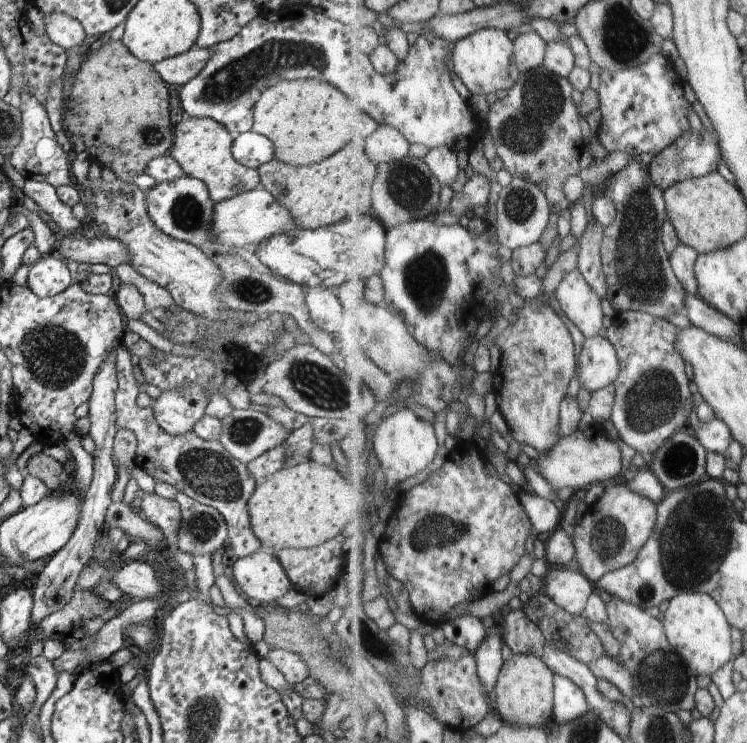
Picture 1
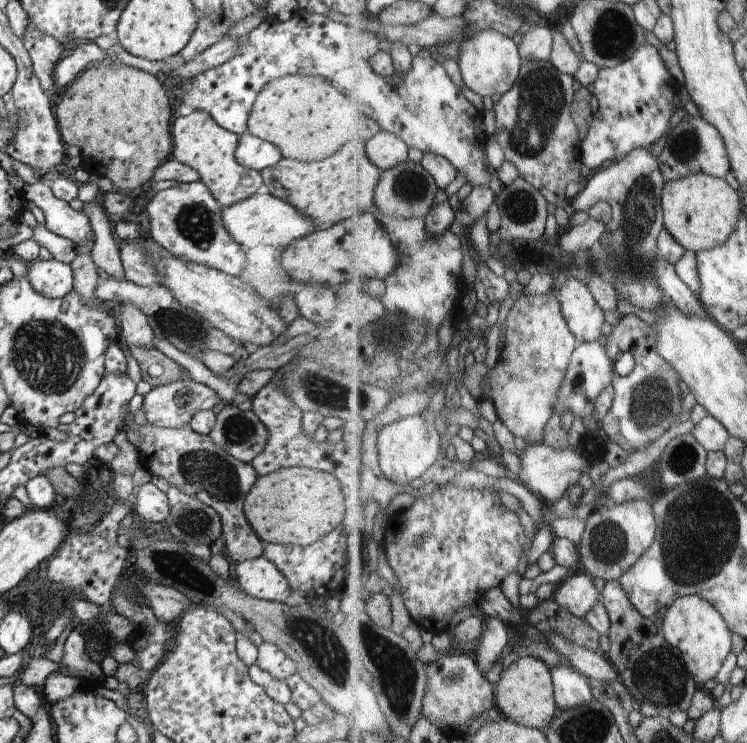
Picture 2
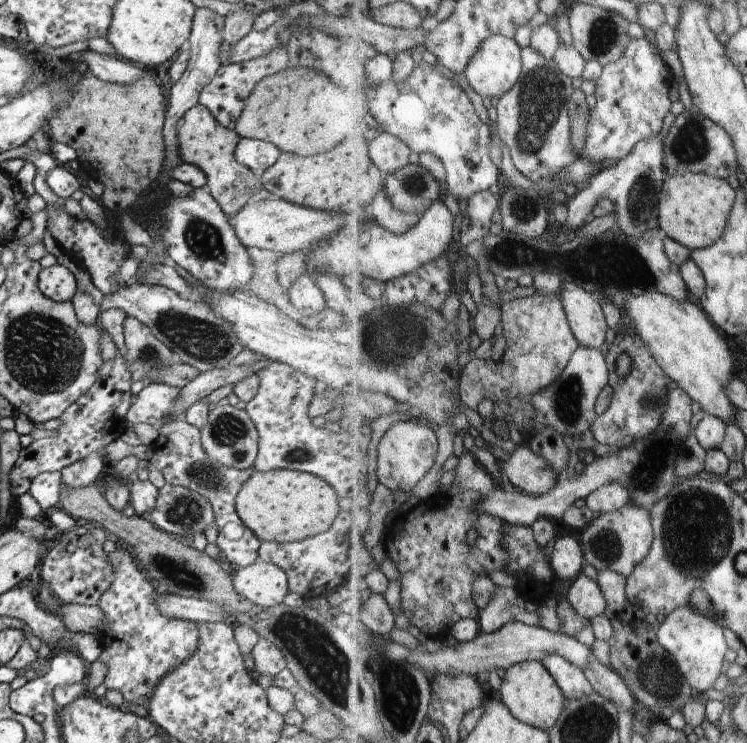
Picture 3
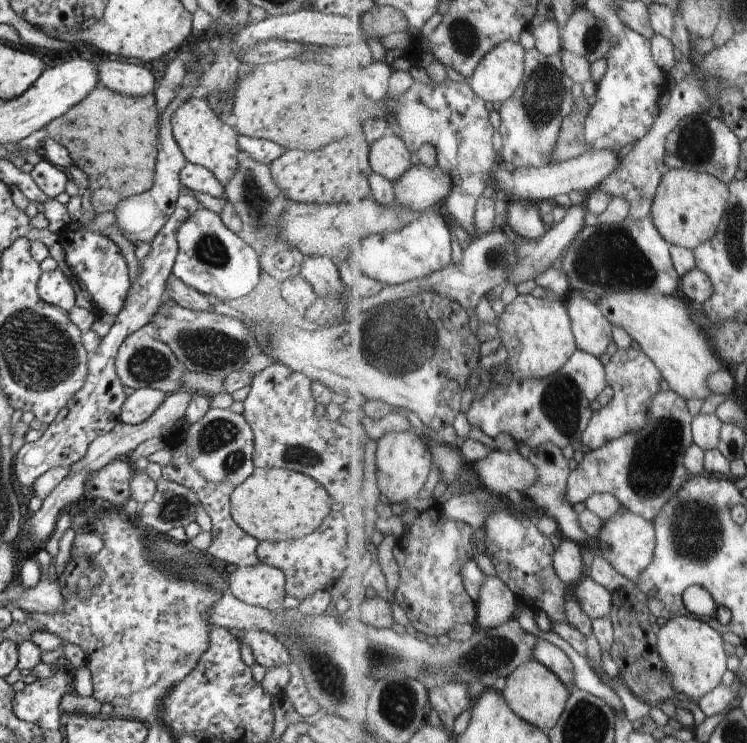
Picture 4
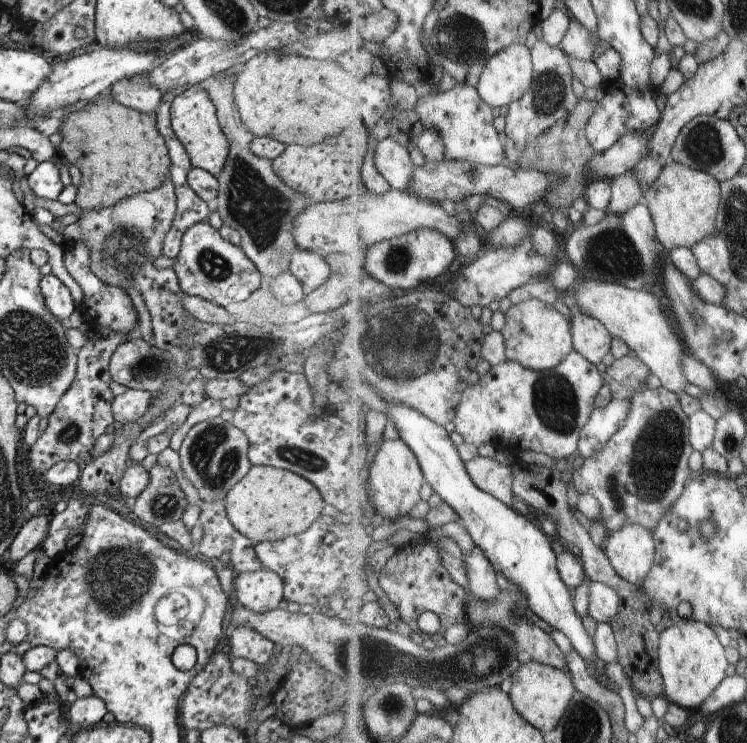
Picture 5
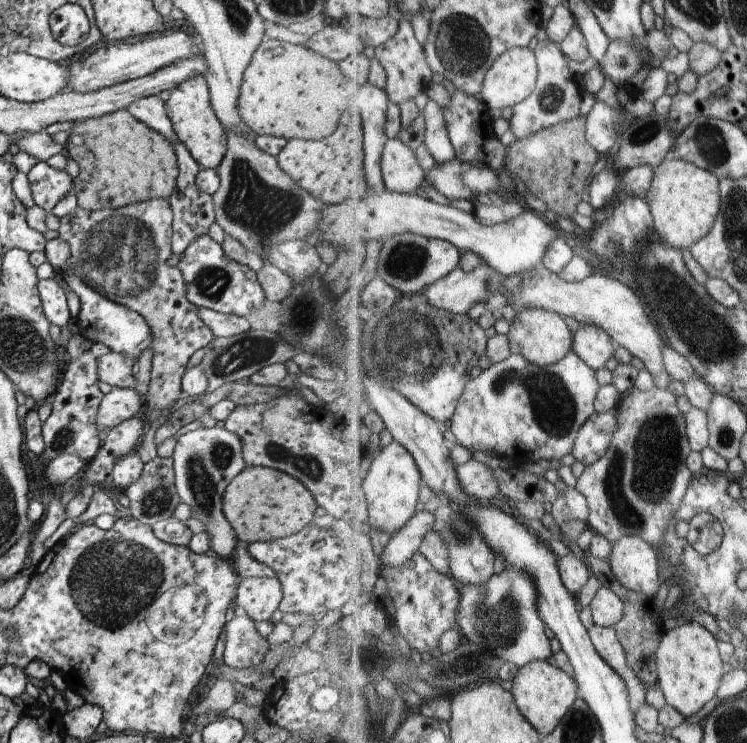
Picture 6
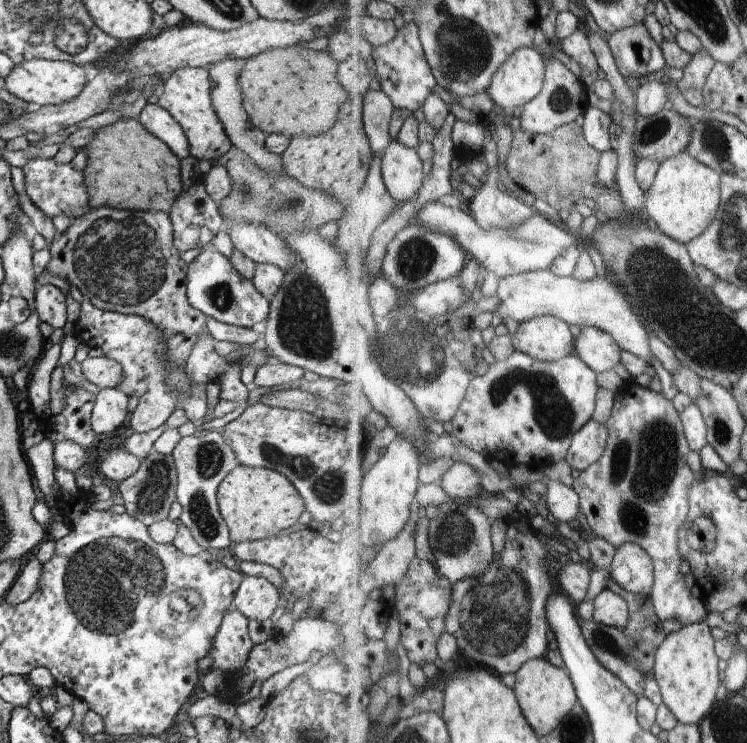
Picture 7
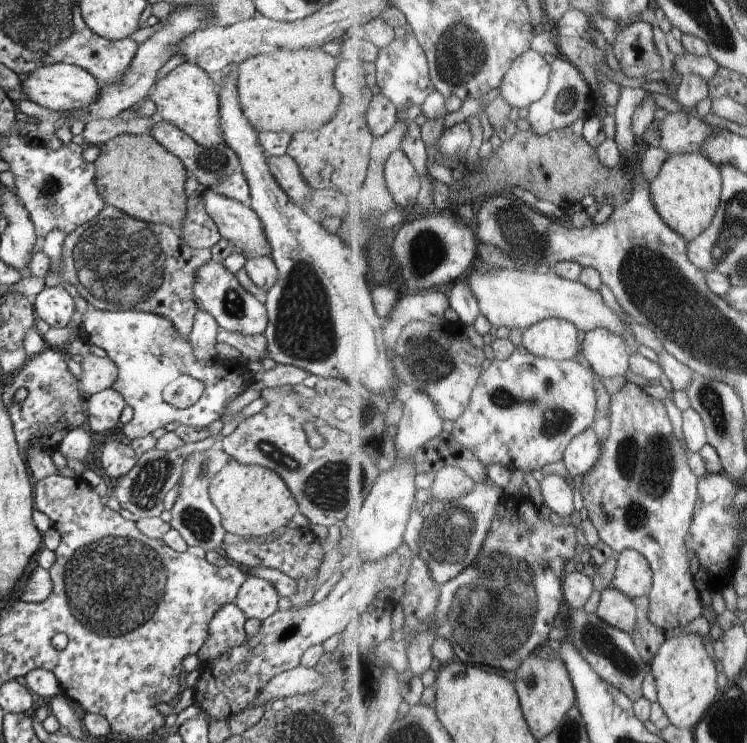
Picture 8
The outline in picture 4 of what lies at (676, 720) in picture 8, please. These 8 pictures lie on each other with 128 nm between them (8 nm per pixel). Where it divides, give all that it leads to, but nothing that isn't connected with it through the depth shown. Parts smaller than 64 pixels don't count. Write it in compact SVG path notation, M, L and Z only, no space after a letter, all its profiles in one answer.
M680 614L672 618L661 628L657 628L659 636L659 649L673 671L676 686L693 698L703 699L715 691L726 672L728 672L728 650L726 638L715 626L708 622L708 618Z

